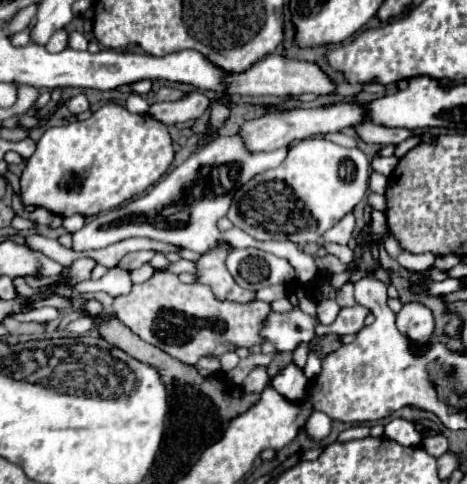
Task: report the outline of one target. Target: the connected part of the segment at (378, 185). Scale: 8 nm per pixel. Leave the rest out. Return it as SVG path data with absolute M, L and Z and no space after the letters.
M372 171L372 175L370 175L370 191L384 195L384 191L386 191L386 183L388 183L388 179L386 179L384 175Z

